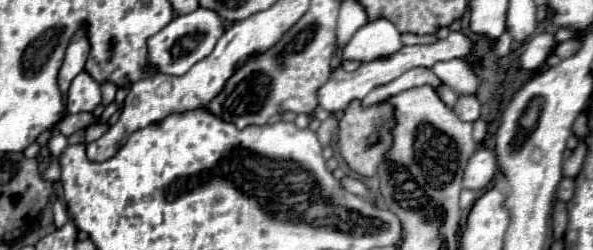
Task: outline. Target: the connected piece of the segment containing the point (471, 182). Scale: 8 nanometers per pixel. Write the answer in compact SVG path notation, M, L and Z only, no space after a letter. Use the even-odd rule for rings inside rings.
M479 148L467 168L465 168L465 176L463 176L463 188L469 188L469 190L483 190L495 176L497 172L497 160L495 160L495 154L487 148Z

